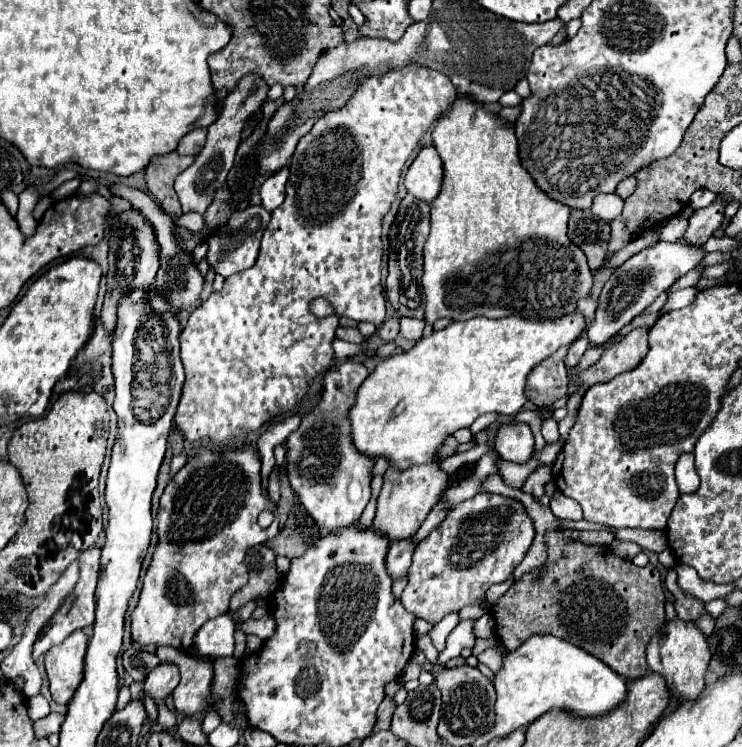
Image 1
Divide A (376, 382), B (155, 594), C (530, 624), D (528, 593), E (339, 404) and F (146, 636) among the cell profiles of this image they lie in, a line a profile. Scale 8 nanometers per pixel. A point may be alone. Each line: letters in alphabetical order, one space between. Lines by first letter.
A
B F
C D
E

